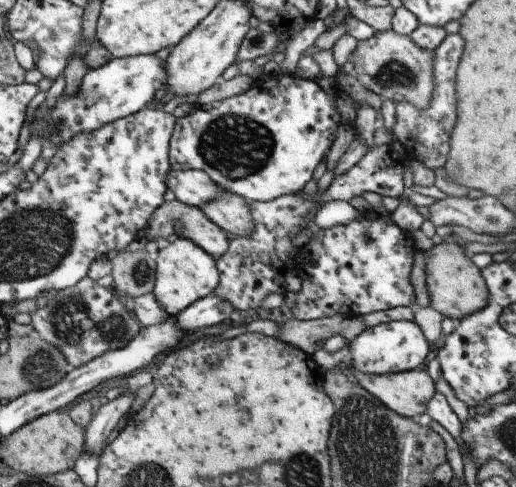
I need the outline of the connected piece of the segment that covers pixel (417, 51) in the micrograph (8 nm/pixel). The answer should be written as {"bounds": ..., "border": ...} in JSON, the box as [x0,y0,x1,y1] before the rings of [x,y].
{"bounds":[351,29,436,110],"border":[[[391,29],[378,32],[375,37],[358,42],[351,55],[355,65],[354,75],[367,89],[380,95],[383,101],[412,103],[421,110],[428,110],[436,92],[434,63],[436,50],[418,46],[412,36],[398,34]]]}

